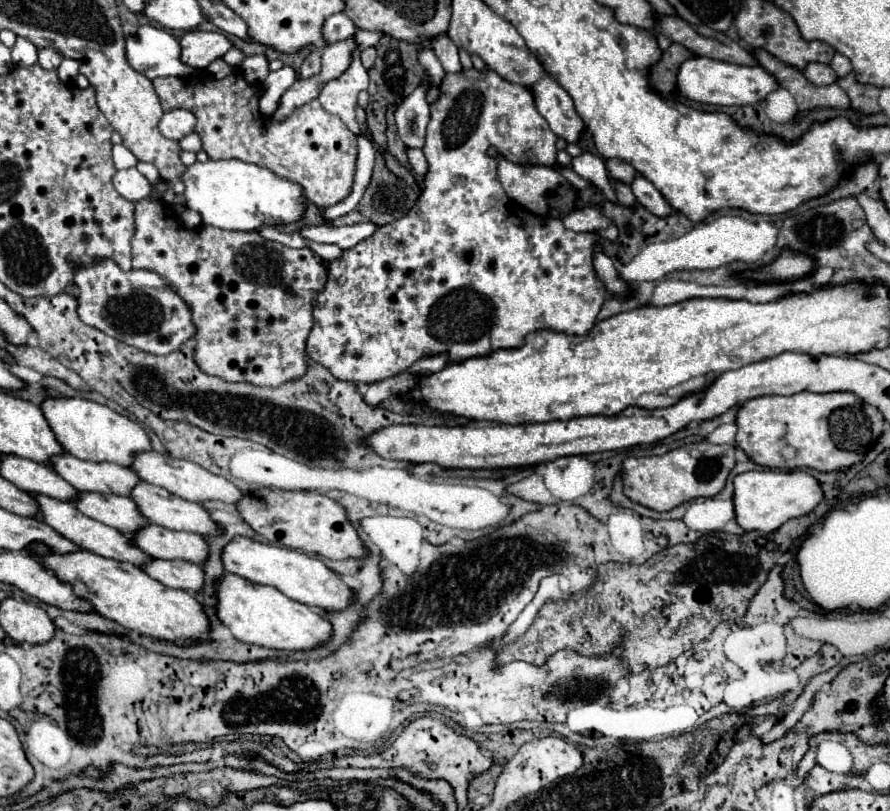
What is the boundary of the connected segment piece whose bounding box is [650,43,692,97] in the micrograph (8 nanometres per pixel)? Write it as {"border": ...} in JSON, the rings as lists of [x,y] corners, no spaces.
{"border":[[[672,43],[666,51],[662,51],[660,59],[650,67],[650,85],[656,93],[660,93],[662,97],[672,95],[676,89],[674,83],[674,75],[678,73],[678,67],[682,61],[686,61],[688,57],[692,57],[690,51],[686,51],[682,45]]]}

